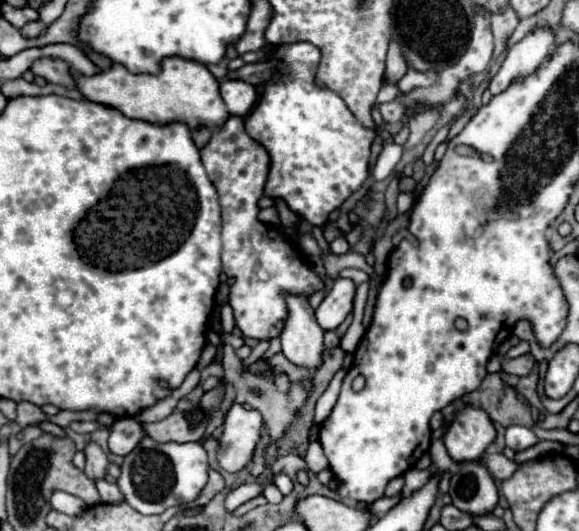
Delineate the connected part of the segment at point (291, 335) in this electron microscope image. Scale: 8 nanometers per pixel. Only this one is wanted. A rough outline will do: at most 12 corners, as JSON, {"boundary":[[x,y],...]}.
{"boundary":[[287,295],[283,355],[317,369],[323,329],[305,295]]}

